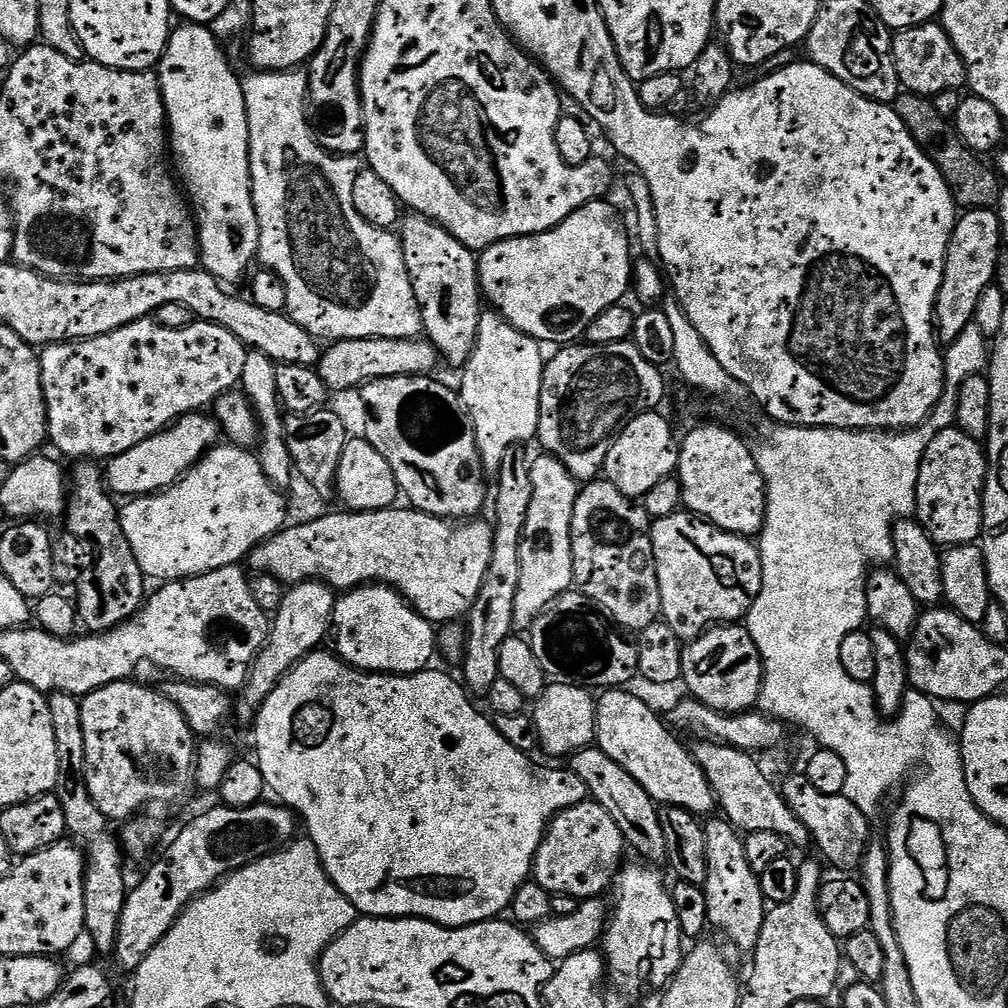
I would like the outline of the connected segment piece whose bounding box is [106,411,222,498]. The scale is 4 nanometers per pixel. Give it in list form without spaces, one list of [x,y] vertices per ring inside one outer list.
[[[203,411],[189,412],[181,416],[175,424],[164,431],[146,438],[146,442],[138,442],[126,454],[118,454],[107,461],[106,484],[117,497],[135,498],[151,496],[154,492],[162,492],[176,483],[185,472],[196,467],[196,463],[221,443],[220,424],[208,417]]]

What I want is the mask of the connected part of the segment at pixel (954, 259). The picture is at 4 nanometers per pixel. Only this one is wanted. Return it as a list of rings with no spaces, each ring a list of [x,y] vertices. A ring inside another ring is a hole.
[[[974,208],[957,219],[948,243],[942,286],[936,295],[934,323],[941,345],[952,344],[975,321],[978,298],[982,298],[984,288],[993,287],[1001,251],[1000,223],[993,209]]]

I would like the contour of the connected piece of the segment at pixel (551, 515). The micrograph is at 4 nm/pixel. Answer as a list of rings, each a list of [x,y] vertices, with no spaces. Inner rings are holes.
[[[540,454],[530,464],[532,497],[526,514],[524,537],[520,543],[522,574],[518,578],[518,594],[514,598],[513,629],[528,630],[532,623],[573,587],[572,579],[572,519],[578,482],[558,462],[558,458]]]

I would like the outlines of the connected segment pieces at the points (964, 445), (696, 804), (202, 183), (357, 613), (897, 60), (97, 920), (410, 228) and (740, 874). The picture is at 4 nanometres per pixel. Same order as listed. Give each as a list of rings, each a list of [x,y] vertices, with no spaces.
[[[953,426],[942,430],[934,438],[934,442],[926,446],[922,466],[918,470],[914,516],[920,521],[933,544],[937,546],[974,544],[981,539],[984,530],[984,483],[987,477],[988,458],[985,445],[970,438],[959,428]]]
[[[604,690],[599,693],[595,743],[610,754],[626,774],[638,778],[642,790],[646,790],[657,805],[685,808],[697,818],[707,817],[707,812],[715,809],[717,803],[706,774],[702,774],[691,751],[676,741],[677,733],[665,721],[665,725],[660,721],[659,714],[642,697],[628,691],[632,690]]]
[[[191,22],[181,25],[181,28],[180,25],[173,27],[158,65],[160,93],[164,99],[166,127],[170,137],[170,156],[178,176],[180,171],[179,179],[194,213],[199,263],[204,271],[221,282],[240,280],[244,275],[249,275],[248,267],[257,263],[260,254],[260,223],[252,201],[244,85],[241,77],[236,77],[231,62],[224,57],[224,52],[216,41],[219,40],[217,33],[211,27]]]
[[[375,582],[345,591],[337,599],[332,611],[330,640],[336,643],[335,655],[352,667],[362,672],[379,672],[390,676],[412,676],[415,672],[425,671],[431,665],[428,663],[432,655],[435,657],[438,652],[438,632],[433,624],[418,615],[395,588]]]
[[[939,22],[899,29],[892,37],[892,57],[901,89],[913,92],[915,96],[935,98],[942,94],[942,90],[965,87],[968,75],[962,58],[958,50],[954,50],[954,42],[950,42],[943,24]]]
[[[54,692],[48,696],[51,722],[58,747],[58,782],[55,795],[66,815],[68,832],[85,854],[84,873],[84,927],[91,936],[95,948],[102,954],[115,951],[117,926],[125,908],[128,893],[124,874],[124,852],[121,843],[112,836],[110,822],[94,805],[85,780],[85,738],[82,733],[82,716],[79,699],[65,692]]]
[[[419,214],[409,217],[402,224],[404,232],[400,236],[400,245],[416,301],[420,303],[423,335],[435,346],[443,363],[445,360],[446,363],[453,364],[456,370],[463,369],[476,345],[482,311],[477,253],[458,242],[458,238],[451,236],[436,221]]]
[[[709,819],[704,824],[706,838],[706,882],[702,886],[704,908],[708,911],[709,922],[714,927],[721,928],[734,947],[752,954],[755,953],[756,943],[762,934],[766,901],[762,894],[759,875],[750,870],[750,862],[746,859],[744,836],[733,828],[727,819],[719,819]]]

